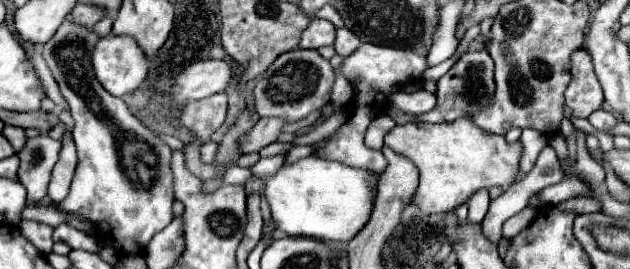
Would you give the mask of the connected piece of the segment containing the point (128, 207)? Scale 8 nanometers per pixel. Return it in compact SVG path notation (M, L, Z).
M65 19L55 35L43 45L43 59L51 69L63 97L71 107L75 119L73 141L77 145L77 171L71 183L69 195L55 207L67 213L81 213L97 223L97 231L103 231L103 239L113 239L113 247L119 253L141 253L149 239L165 229L173 219L173 173L171 173L171 149L159 139L159 135L147 129L131 111L123 99L113 97L97 81L91 65L91 51L97 45L99 35L91 27L83 27Z

